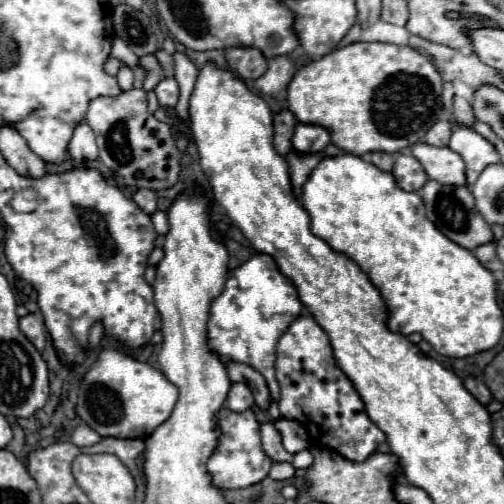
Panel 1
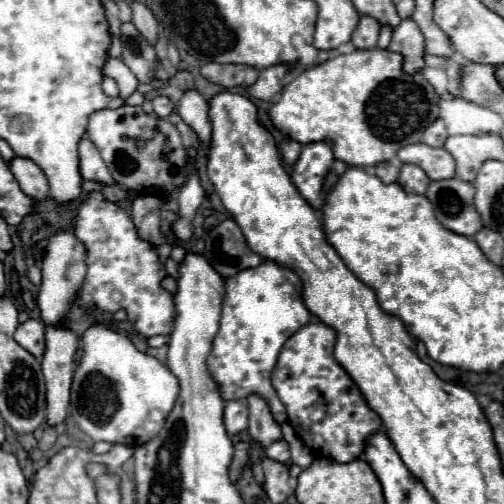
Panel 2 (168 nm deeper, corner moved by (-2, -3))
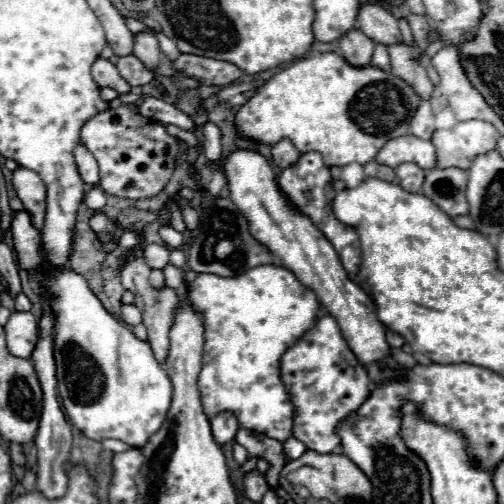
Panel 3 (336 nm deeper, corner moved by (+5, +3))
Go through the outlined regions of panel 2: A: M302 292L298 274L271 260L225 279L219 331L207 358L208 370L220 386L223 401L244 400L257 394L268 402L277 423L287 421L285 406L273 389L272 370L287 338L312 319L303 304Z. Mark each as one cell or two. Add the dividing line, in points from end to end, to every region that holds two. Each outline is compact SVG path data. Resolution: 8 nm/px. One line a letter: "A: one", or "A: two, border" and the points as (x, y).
A: one

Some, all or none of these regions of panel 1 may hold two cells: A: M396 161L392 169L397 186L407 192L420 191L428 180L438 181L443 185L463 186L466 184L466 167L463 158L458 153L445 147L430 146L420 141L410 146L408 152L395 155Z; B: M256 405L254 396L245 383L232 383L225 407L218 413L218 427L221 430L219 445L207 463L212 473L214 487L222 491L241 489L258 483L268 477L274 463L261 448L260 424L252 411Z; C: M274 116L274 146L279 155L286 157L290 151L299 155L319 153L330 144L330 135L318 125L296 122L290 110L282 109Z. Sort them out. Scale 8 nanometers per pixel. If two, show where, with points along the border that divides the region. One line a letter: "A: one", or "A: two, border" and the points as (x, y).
A: two, border (408, 151), (422, 166), (428, 179)
B: two, border (225, 407), (235, 412), (251, 409)
C: two, border (296, 122), (291, 138), (292, 150)

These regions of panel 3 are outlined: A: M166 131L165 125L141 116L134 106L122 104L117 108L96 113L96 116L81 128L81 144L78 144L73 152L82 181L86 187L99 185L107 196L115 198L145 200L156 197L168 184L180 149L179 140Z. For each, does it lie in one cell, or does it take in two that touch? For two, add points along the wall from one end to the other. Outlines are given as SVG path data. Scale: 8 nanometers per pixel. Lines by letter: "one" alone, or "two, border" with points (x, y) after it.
A: two, border (82, 142), (94, 157), (98, 166), (99, 184)

